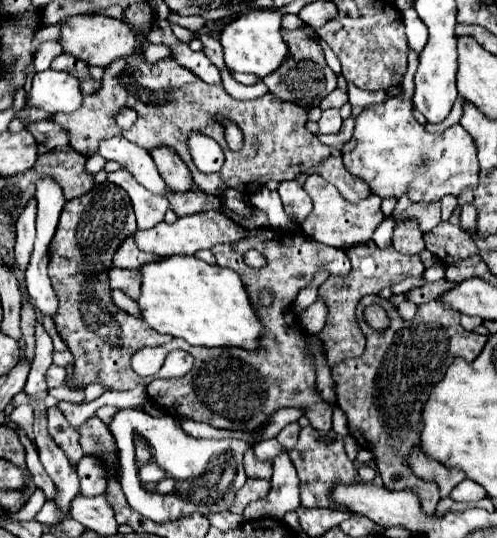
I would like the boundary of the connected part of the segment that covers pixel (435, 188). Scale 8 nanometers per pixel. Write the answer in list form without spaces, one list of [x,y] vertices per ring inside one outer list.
[[[409,51],[409,67],[403,77],[401,87],[405,89],[403,97],[391,97],[385,103],[371,105],[367,107],[361,115],[355,117],[355,133],[351,141],[347,141],[341,149],[343,153],[343,163],[351,175],[357,179],[365,181],[371,187],[373,195],[379,195],[381,199],[385,197],[401,197],[407,195],[411,197],[413,203],[431,203],[431,201],[441,201],[445,195],[455,195],[463,189],[469,189],[479,183],[479,161],[477,161],[477,147],[475,141],[469,137],[469,133],[457,123],[443,133],[429,133],[417,119],[413,117],[412,107],[414,96],[414,75],[419,65],[419,55],[415,51]]]

